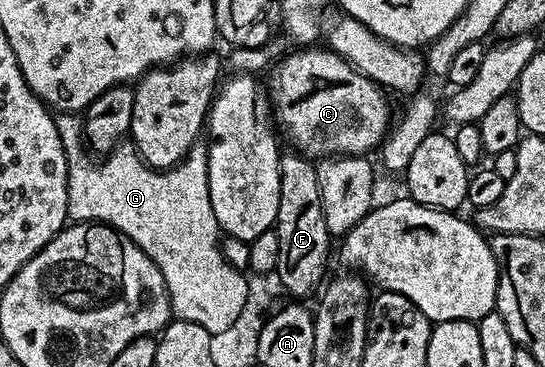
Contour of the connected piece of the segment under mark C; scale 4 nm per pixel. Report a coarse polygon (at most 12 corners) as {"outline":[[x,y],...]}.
{"outline":[[334,51],[267,79],[290,148],[314,161],[376,152],[386,92]]}

